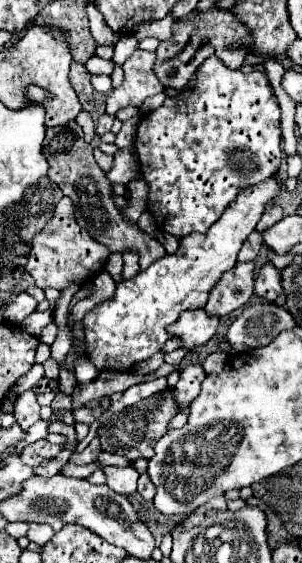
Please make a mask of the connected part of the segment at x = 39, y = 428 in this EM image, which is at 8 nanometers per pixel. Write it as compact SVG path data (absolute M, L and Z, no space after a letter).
M52 412L52 416L50 416L50 420L38 420L38 422L28 430L28 434L26 434L28 444L30 444L30 442L36 442L36 440L44 440L44 438L48 436L48 424L52 424L52 422L56 422L56 420L60 420L60 418L58 418L58 414L54 414L54 412Z

